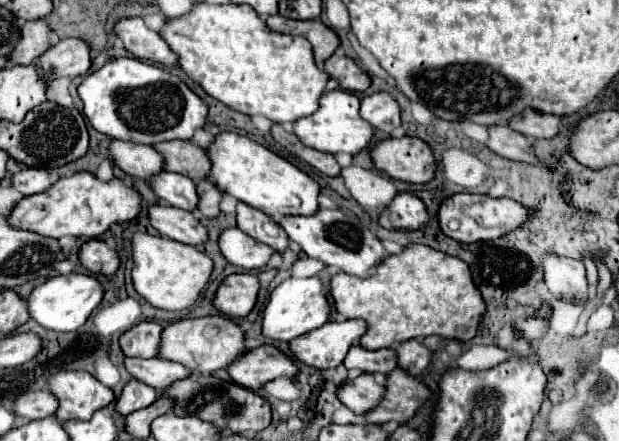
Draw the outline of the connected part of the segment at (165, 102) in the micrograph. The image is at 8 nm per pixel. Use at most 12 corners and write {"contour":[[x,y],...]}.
{"contour":[[109,59],[79,85],[99,133],[191,139],[205,103],[173,73]]}

